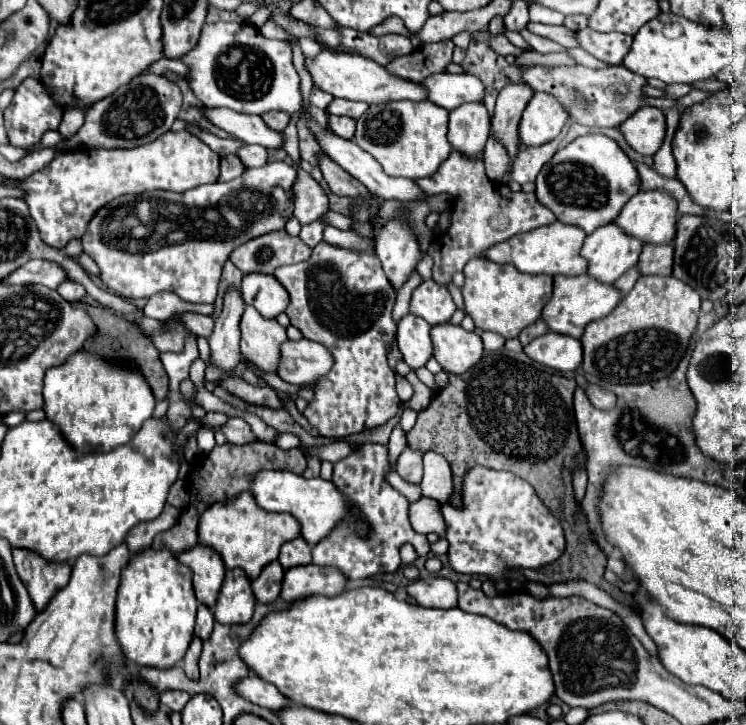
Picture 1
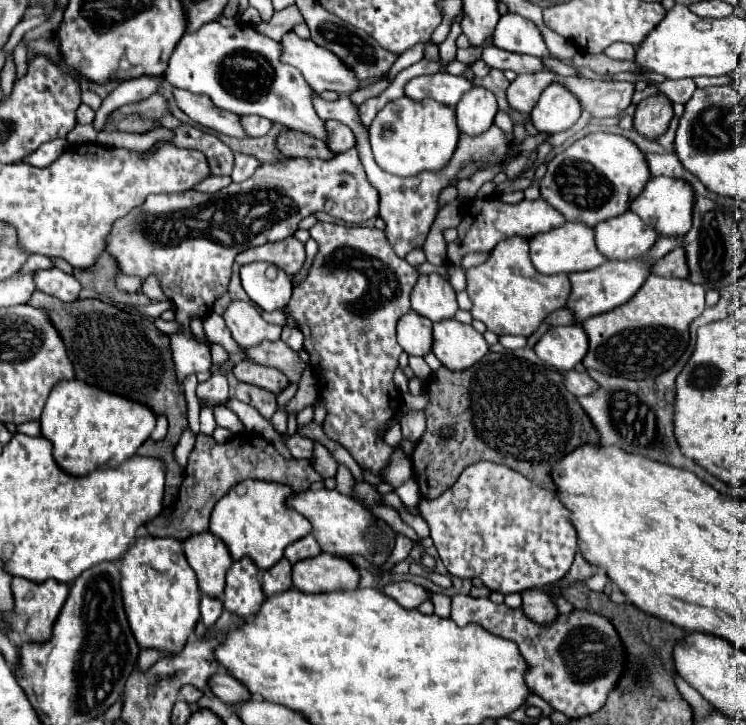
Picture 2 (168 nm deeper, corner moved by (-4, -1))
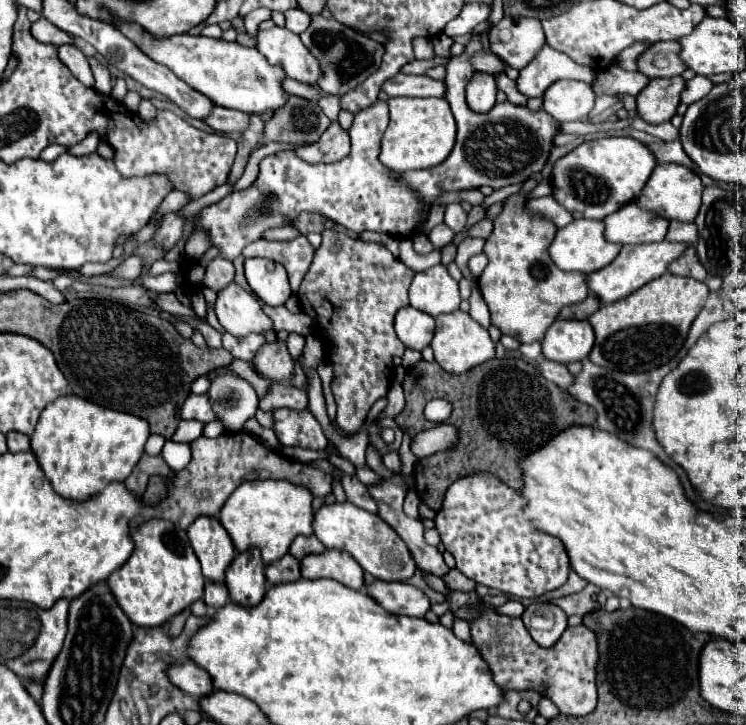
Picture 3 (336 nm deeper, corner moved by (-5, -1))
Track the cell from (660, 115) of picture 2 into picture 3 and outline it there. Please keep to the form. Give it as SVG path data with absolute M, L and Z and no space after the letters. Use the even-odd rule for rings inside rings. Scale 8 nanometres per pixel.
M683 77L651 79L647 87L637 95L637 113L647 123L663 123L675 115L685 89Z

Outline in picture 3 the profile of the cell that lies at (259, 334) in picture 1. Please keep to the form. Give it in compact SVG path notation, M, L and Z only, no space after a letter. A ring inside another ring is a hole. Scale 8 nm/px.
M235 281L217 293L215 311L223 329L235 337L273 329L271 319L263 313L261 301Z

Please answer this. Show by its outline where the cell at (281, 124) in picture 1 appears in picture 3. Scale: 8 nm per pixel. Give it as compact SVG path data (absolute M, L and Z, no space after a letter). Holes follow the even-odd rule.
M215 105L209 117L203 119L203 123L207 123L213 131L221 131L221 133L243 131L247 127L247 121L249 117L245 113L239 113L235 109L223 109L219 105Z

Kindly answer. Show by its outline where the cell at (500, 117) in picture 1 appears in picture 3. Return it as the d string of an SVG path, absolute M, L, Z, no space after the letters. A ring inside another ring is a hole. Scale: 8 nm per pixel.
M543 45L537 57L527 67L521 69L517 85L519 85L519 91L525 93L527 97L541 97L545 89L559 79L579 79L579 81L591 83L593 77L595 75L589 67L577 65L565 53L549 45Z

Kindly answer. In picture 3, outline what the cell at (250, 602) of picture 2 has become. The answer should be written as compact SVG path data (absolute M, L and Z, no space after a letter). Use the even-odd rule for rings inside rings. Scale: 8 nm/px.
M255 547L235 555L225 573L225 585L235 603L241 603L245 607L261 603L267 591L267 579L263 567L265 565L261 559L261 551Z

